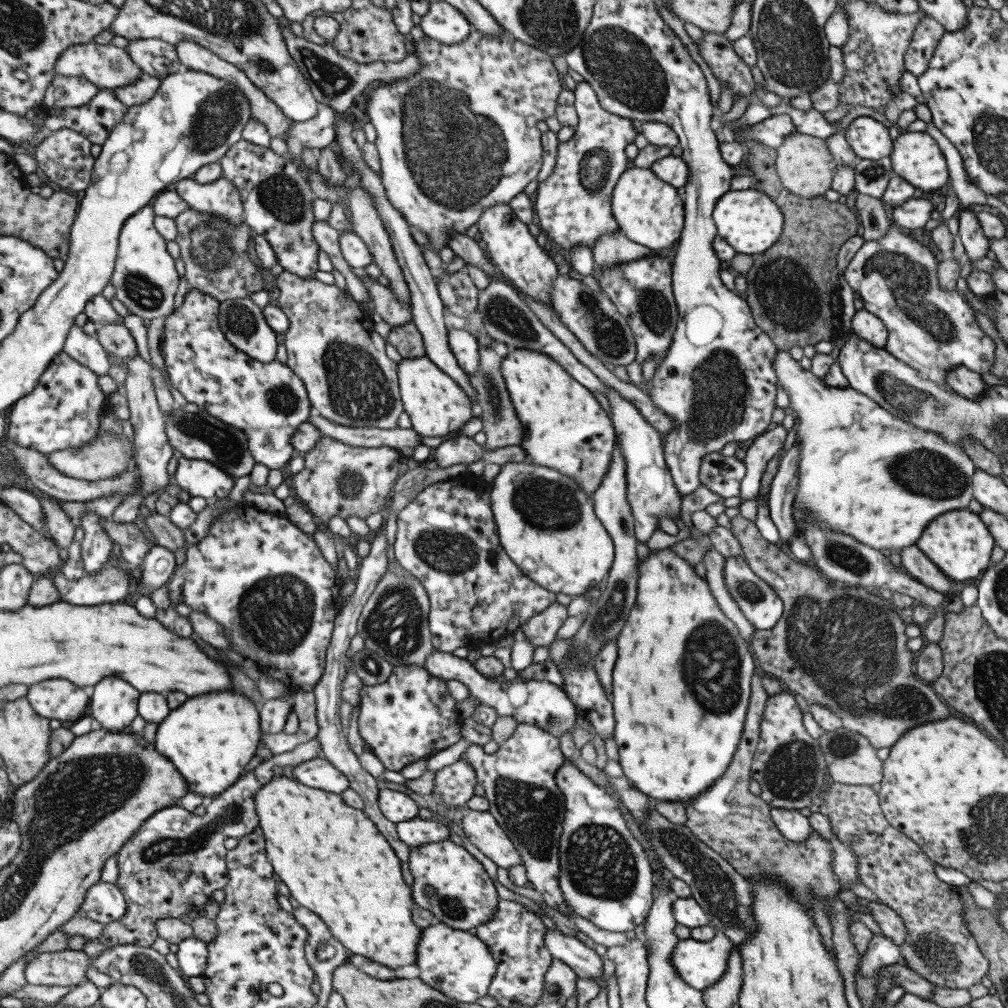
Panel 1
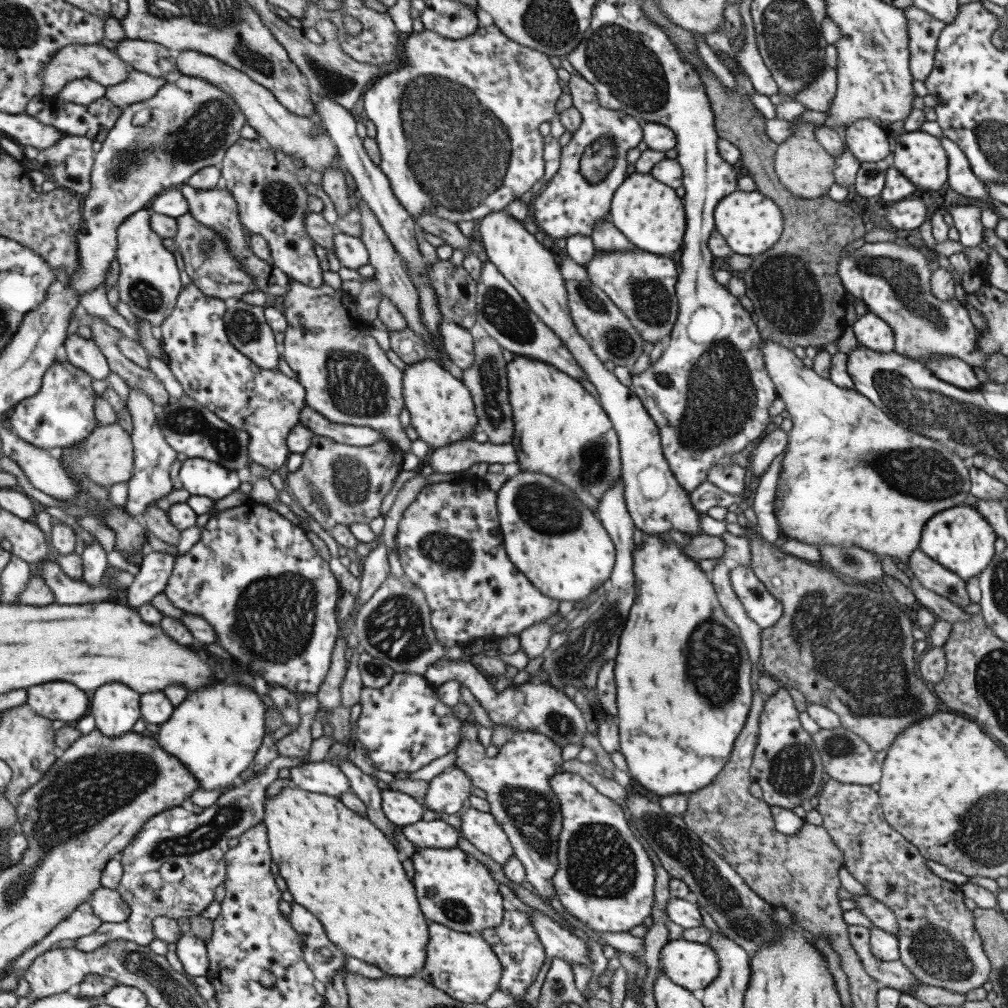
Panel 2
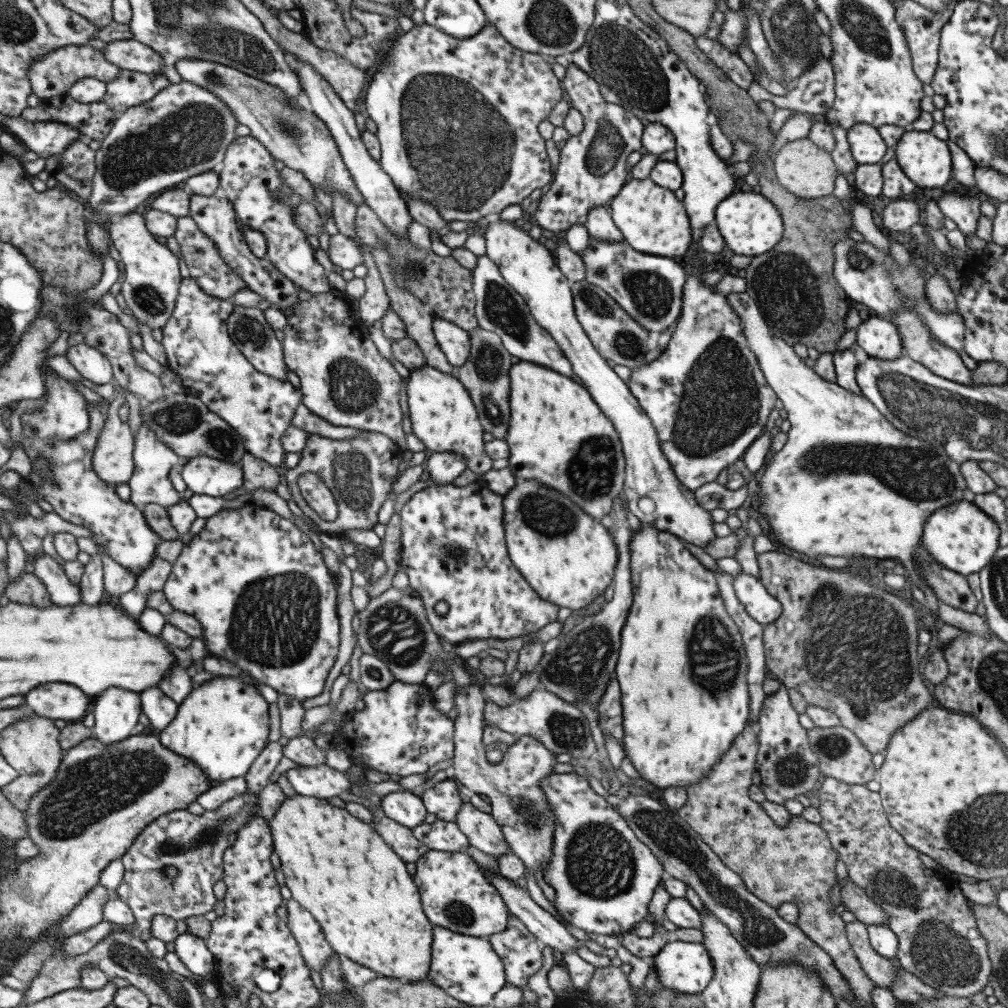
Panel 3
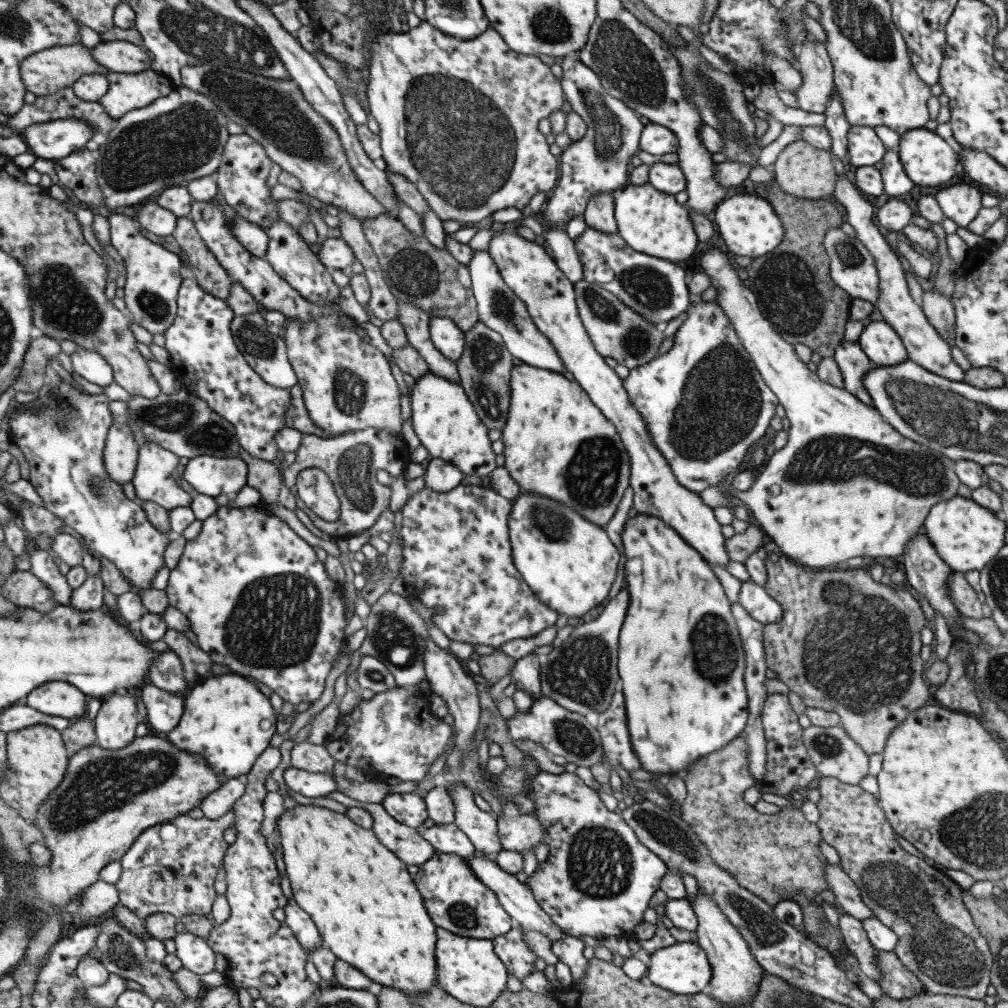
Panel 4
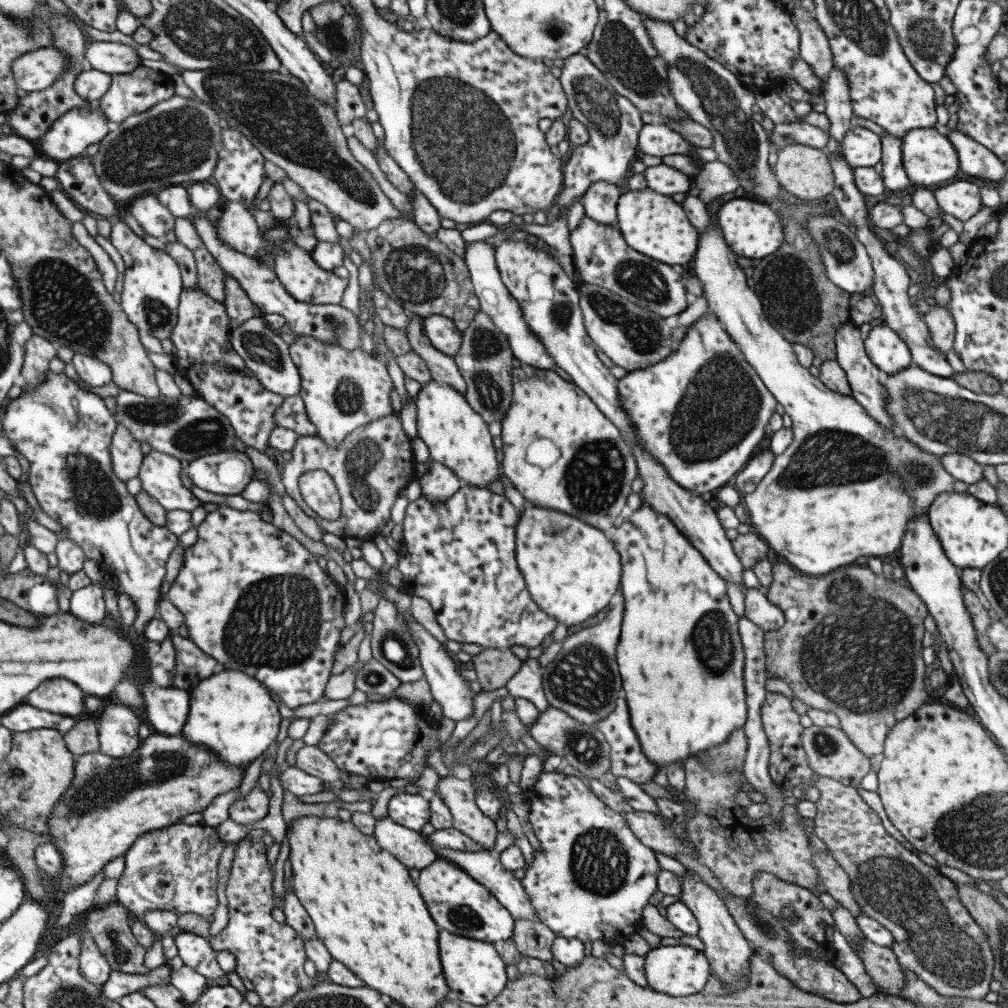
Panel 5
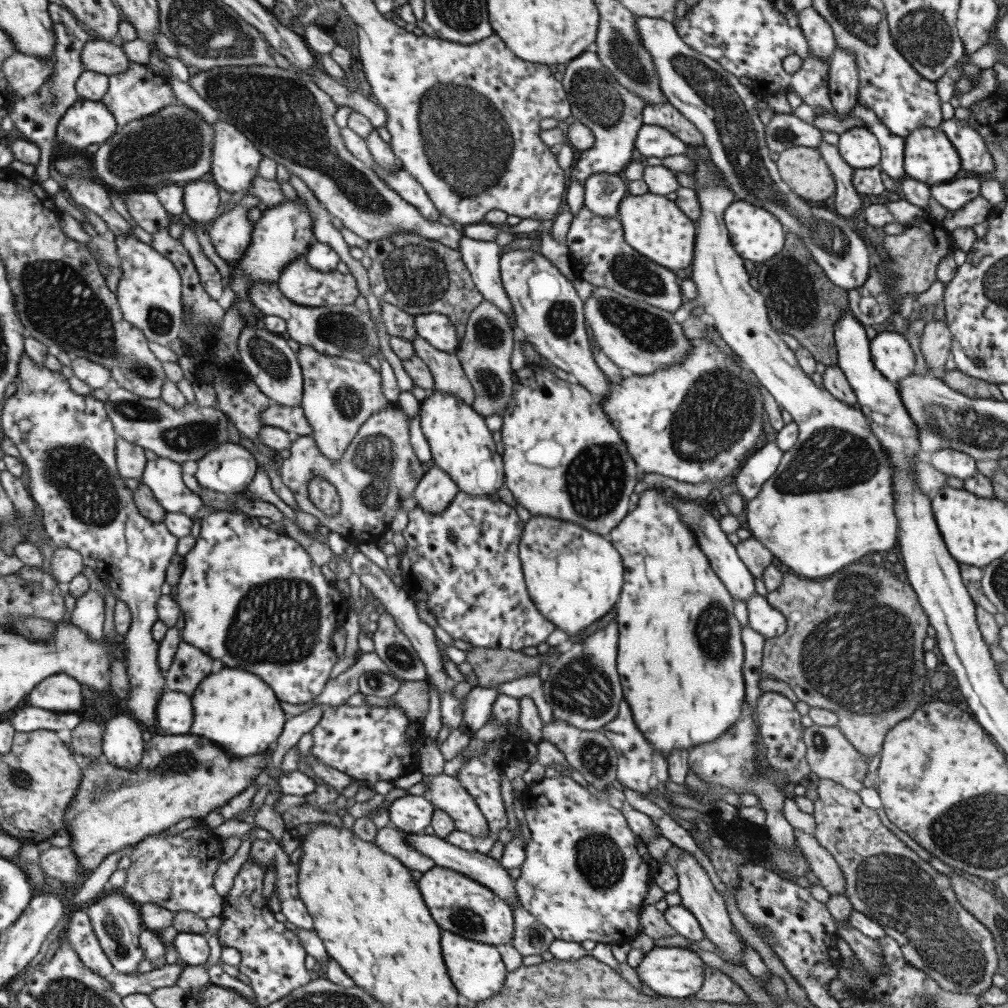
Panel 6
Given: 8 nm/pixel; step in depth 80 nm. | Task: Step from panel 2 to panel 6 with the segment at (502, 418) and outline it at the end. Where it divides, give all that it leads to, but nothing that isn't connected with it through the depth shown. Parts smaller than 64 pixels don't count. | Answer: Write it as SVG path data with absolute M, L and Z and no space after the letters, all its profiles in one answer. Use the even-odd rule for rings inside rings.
M482 300L470 312L464 334L453 355L471 383L473 390L471 408L483 418L495 413L501 416L502 410L509 406L512 398L512 370L509 367L511 350L513 350L512 330L507 324L507 316L499 307Z

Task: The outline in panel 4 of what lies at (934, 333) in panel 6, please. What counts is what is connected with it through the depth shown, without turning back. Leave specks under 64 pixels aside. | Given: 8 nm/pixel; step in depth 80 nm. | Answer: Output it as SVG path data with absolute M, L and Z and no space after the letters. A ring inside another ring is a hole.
M933 287L923 291L921 298L922 303L919 306L922 308L927 323L951 347L954 344L951 336L954 328L954 310L951 298L939 294Z

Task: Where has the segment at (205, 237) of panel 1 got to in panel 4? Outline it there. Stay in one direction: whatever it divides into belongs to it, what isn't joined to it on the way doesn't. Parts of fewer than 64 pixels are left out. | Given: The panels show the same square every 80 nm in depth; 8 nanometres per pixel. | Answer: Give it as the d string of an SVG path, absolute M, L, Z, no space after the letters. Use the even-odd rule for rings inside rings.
M189 216L176 219L171 236L173 236L178 248L185 252L190 276L194 278L199 288L210 296L225 301L235 282L225 273L225 270L213 257L213 253L205 246L193 228Z

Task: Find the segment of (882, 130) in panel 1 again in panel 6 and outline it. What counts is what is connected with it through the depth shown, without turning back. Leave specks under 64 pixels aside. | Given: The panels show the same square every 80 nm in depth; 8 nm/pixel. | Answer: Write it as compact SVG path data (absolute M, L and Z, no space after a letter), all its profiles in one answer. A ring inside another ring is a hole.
M865 127L846 129L836 142L841 158L852 168L875 167L880 161L880 146L872 132Z

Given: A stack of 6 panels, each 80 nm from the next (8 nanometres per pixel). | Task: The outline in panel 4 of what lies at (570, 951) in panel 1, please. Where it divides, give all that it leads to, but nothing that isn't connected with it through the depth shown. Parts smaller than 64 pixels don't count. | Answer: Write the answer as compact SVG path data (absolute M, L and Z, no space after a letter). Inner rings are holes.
M477 852L463 859L465 859L467 865L469 865L469 869L473 870L473 875L477 877L477 880L481 881L485 887L493 892L498 899L498 903L510 916L514 924L544 934L550 940L550 944L566 935L564 932L561 932L559 927L555 926L555 924L549 920L549 916L539 908L528 887L525 884L520 884L515 879L515 876L511 876L503 872L503 870L500 870L499 866L495 864L495 861L489 860L483 854Z

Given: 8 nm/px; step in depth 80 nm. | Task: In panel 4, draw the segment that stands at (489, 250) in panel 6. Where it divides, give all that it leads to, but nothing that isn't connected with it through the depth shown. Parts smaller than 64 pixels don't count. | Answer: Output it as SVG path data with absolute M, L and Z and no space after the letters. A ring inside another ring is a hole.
M482 251L472 252L467 268L471 295L476 301L478 321L493 332L497 332L505 348L521 363L563 374L565 367L560 356L557 356L549 340L531 323L523 302L503 283L489 254Z

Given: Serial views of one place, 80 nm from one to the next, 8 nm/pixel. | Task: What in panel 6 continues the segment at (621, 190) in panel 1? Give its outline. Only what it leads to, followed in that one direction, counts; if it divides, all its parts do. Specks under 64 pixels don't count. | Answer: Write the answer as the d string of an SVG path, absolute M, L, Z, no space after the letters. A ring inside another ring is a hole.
M648 191L636 196L627 193L619 202L616 218L621 223L624 241L641 256L673 272L691 265L694 222L677 208L674 201Z

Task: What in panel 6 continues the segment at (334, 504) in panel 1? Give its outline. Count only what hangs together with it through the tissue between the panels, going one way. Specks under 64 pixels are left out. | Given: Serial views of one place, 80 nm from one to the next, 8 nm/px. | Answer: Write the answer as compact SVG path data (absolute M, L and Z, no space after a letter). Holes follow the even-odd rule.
M389 404L368 416L340 460L325 458L314 444L309 435L294 438L288 448L289 456L277 470L281 482L292 492L300 510L315 516L329 532L339 534L348 544L375 542L389 528L395 510L412 494L425 471L411 449L405 411L398 404ZM317 475L335 486L340 500L337 514L323 514L308 497L308 480Z

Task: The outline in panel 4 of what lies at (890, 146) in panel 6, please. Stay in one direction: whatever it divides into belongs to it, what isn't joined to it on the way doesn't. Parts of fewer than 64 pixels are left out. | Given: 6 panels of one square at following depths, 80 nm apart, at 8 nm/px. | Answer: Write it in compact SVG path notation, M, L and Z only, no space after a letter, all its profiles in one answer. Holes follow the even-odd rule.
M886 149L881 159L879 172L882 180L882 189L889 197L896 197L900 194L905 194L905 192L914 191L915 184L903 172L898 152Z

